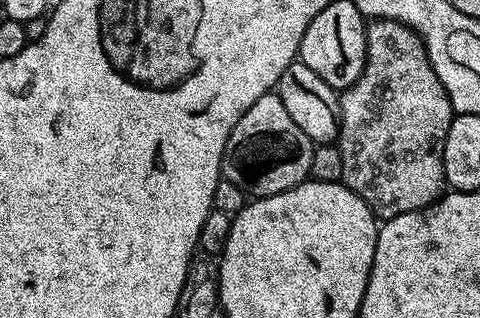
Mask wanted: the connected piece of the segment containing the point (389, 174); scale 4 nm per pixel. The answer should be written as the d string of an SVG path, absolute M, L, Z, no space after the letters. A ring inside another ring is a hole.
M373 18L366 27L366 61L358 81L340 95L342 182L381 220L420 211L445 194L444 146L454 118L452 102L434 73L428 50L412 28L397 19Z

